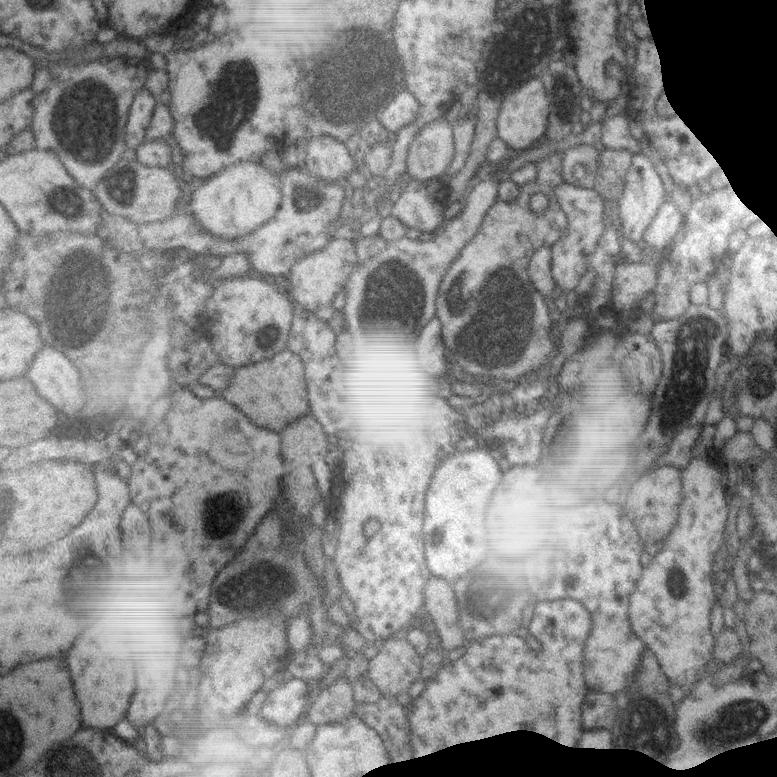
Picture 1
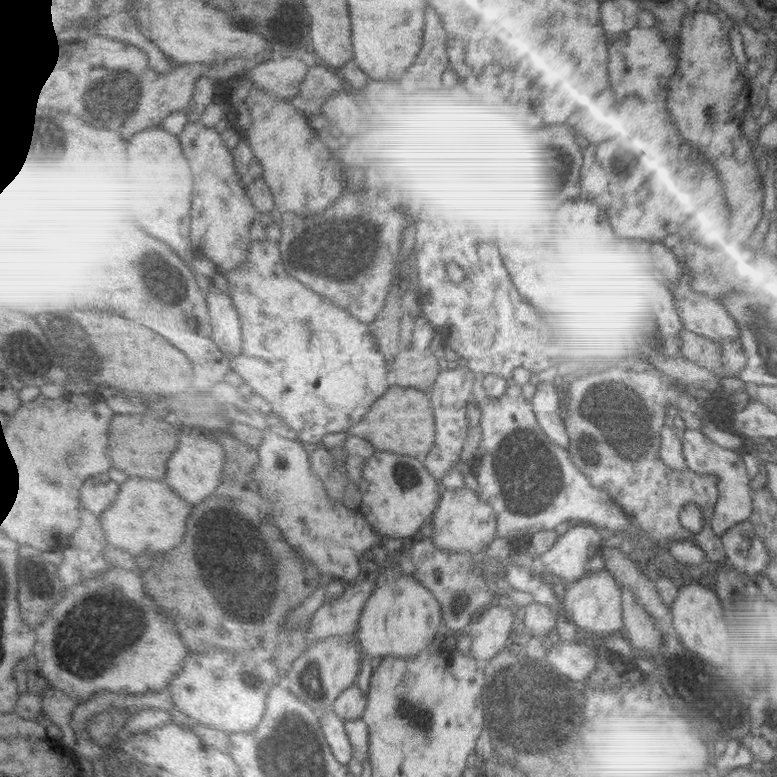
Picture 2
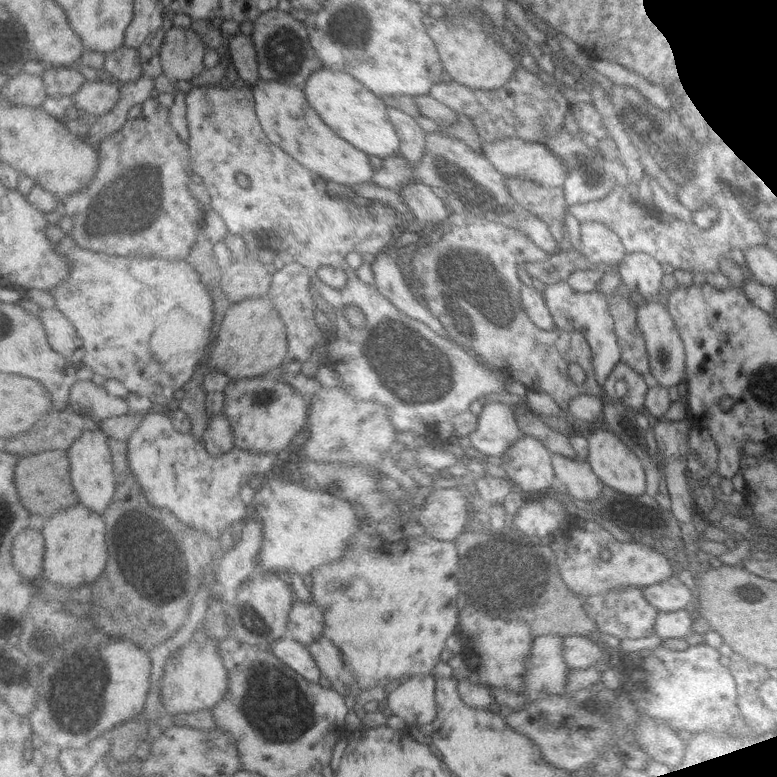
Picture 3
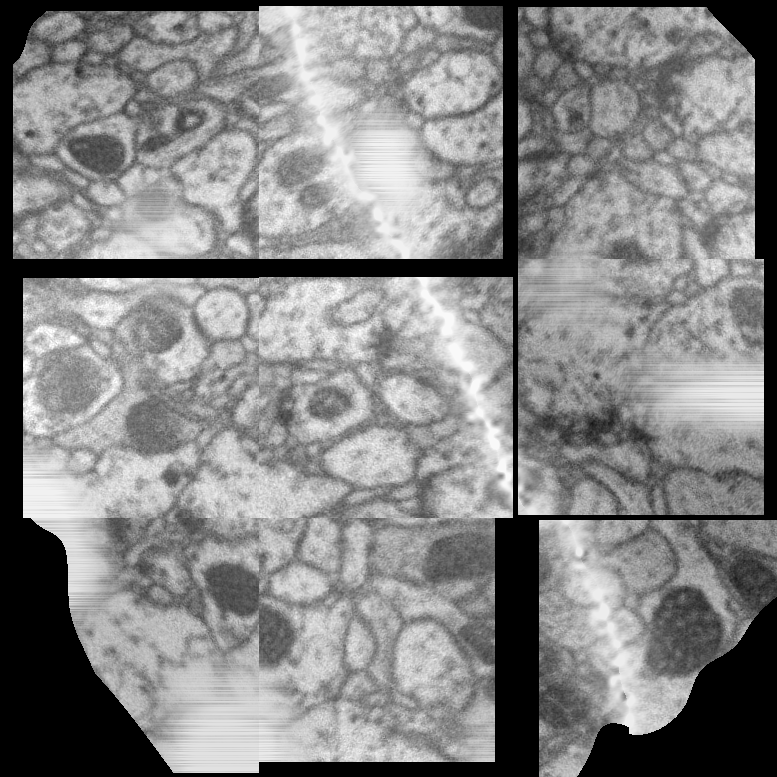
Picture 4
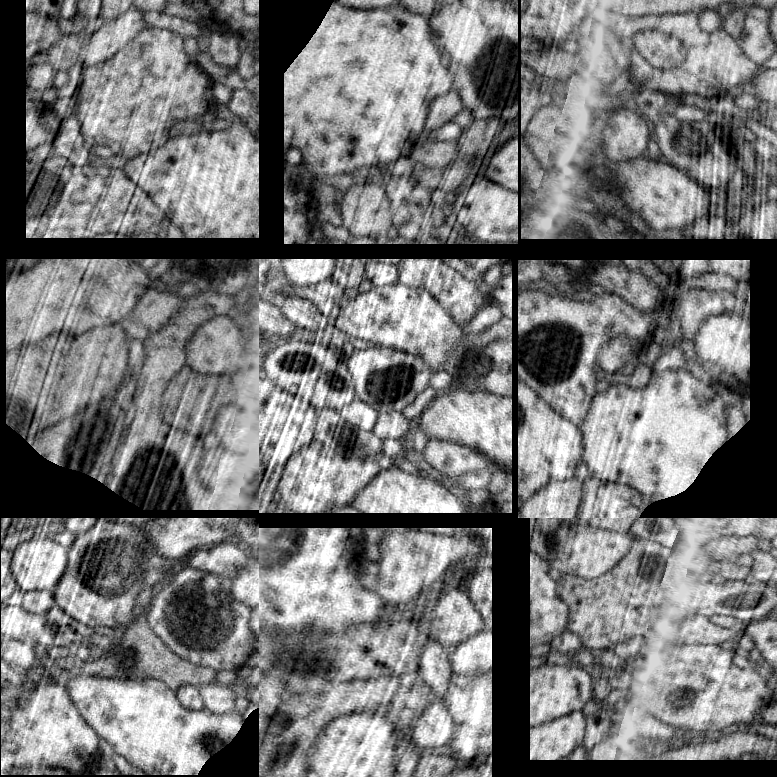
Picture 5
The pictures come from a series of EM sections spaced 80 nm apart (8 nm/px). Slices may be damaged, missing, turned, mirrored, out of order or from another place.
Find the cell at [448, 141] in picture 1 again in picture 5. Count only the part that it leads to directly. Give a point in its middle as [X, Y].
[39, 563]

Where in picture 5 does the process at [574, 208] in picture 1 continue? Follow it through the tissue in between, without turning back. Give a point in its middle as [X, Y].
[281, 421]

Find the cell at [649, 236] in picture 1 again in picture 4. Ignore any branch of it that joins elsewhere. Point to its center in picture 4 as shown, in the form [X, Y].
[173, 80]

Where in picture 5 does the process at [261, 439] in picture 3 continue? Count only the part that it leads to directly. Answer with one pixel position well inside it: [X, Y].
[628, 134]

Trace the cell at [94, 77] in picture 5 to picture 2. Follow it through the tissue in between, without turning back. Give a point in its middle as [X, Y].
[353, 254]

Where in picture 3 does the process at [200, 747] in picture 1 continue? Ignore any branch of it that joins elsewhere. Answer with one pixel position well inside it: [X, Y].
[23, 89]

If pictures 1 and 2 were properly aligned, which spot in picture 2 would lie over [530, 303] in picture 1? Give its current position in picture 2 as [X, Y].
[652, 429]

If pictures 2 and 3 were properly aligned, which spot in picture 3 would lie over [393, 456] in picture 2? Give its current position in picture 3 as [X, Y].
[247, 383]

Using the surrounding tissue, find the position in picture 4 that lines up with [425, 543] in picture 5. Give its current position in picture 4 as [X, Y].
[362, 504]

